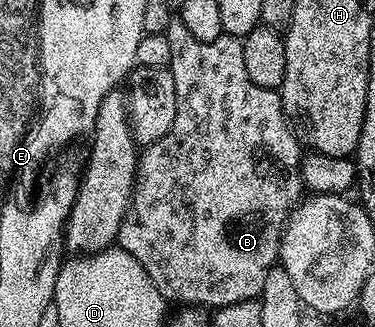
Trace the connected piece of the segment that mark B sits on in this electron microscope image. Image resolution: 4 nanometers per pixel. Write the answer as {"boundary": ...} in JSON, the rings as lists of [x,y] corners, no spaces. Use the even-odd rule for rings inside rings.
{"boundary":[[[171,17],[166,33],[168,44],[172,44],[172,60],[169,72],[176,84],[176,120],[172,120],[172,128],[160,140],[145,147],[138,156],[138,171],[134,177],[134,194],[130,198],[130,207],[126,209],[124,220],[120,224],[117,245],[124,252],[136,256],[140,268],[148,272],[152,284],[156,284],[167,303],[182,302],[183,307],[197,306],[199,308],[217,308],[249,302],[257,299],[264,288],[264,280],[268,280],[268,272],[279,265],[282,252],[282,231],[290,218],[290,211],[302,201],[304,187],[302,185],[303,147],[286,121],[282,111],[282,95],[278,90],[260,88],[248,80],[248,72],[244,68],[244,48],[237,38],[223,36],[211,42],[201,42],[184,28],[177,18]]]}

